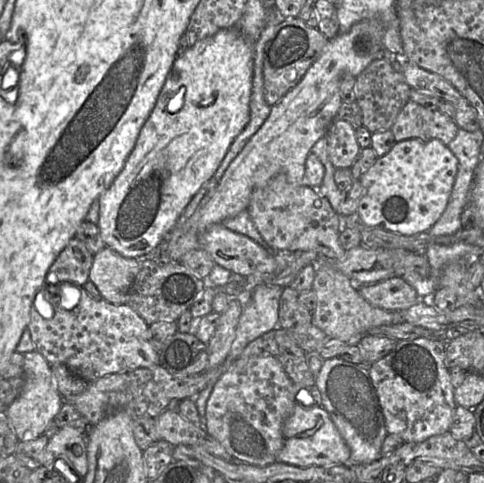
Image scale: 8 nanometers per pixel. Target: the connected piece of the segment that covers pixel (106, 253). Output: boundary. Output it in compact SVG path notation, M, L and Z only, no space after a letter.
M105 247L93 256L89 280L103 300L116 305L127 304L129 289L140 270L140 261Z

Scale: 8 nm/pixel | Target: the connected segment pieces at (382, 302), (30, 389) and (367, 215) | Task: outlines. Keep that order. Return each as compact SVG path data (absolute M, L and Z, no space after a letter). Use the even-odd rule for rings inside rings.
M402 277L358 286L358 291L369 304L386 311L404 311L420 301L416 290Z
M36 350L23 354L24 383L17 398L5 408L7 418L19 442L42 436L59 413L64 400L58 392L50 364Z
M406 139L396 142L388 153L378 157L373 166L362 174L360 182L363 192L358 205L357 218L367 227L404 236L427 232L439 220L447 207L457 171L458 159L448 145L438 139Z

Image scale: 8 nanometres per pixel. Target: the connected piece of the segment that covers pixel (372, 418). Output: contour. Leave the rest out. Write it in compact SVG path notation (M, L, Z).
M338 357L323 361L315 379L322 407L350 449L349 464L368 464L380 459L381 448L388 435L377 392L366 364L353 364Z

